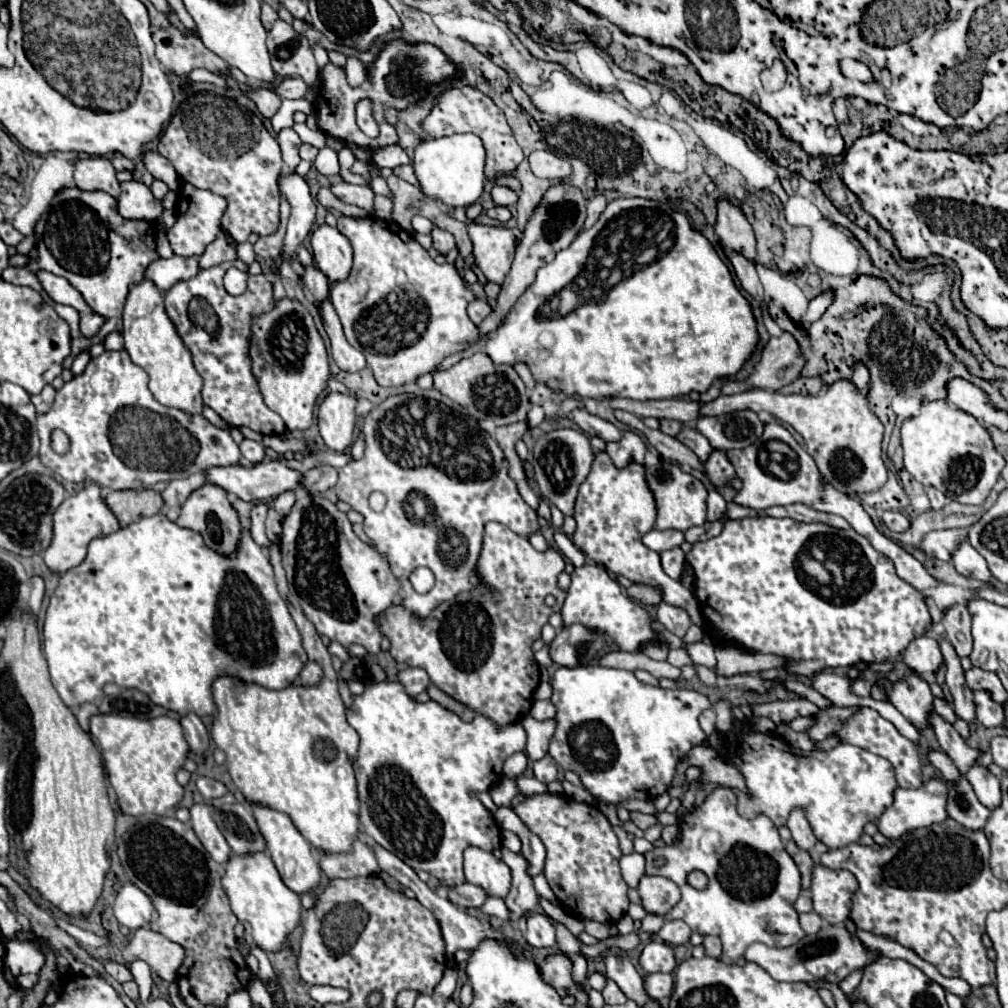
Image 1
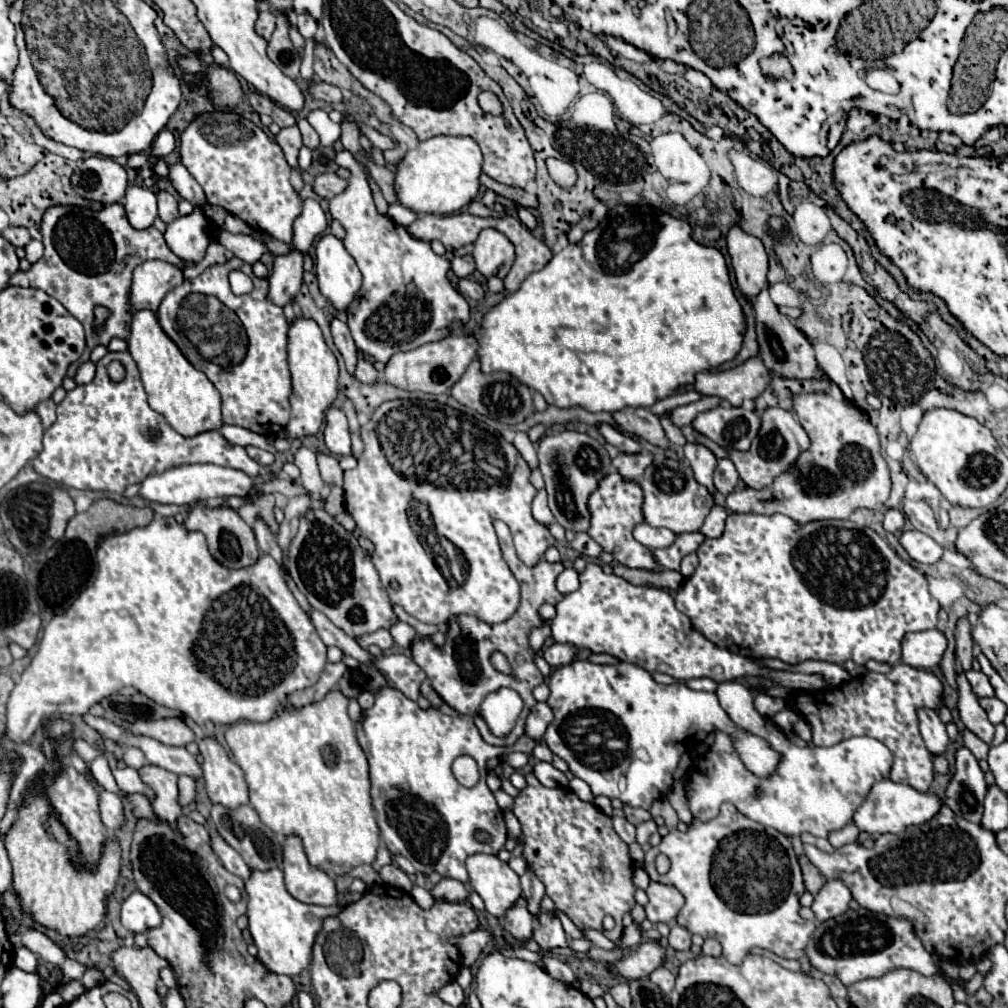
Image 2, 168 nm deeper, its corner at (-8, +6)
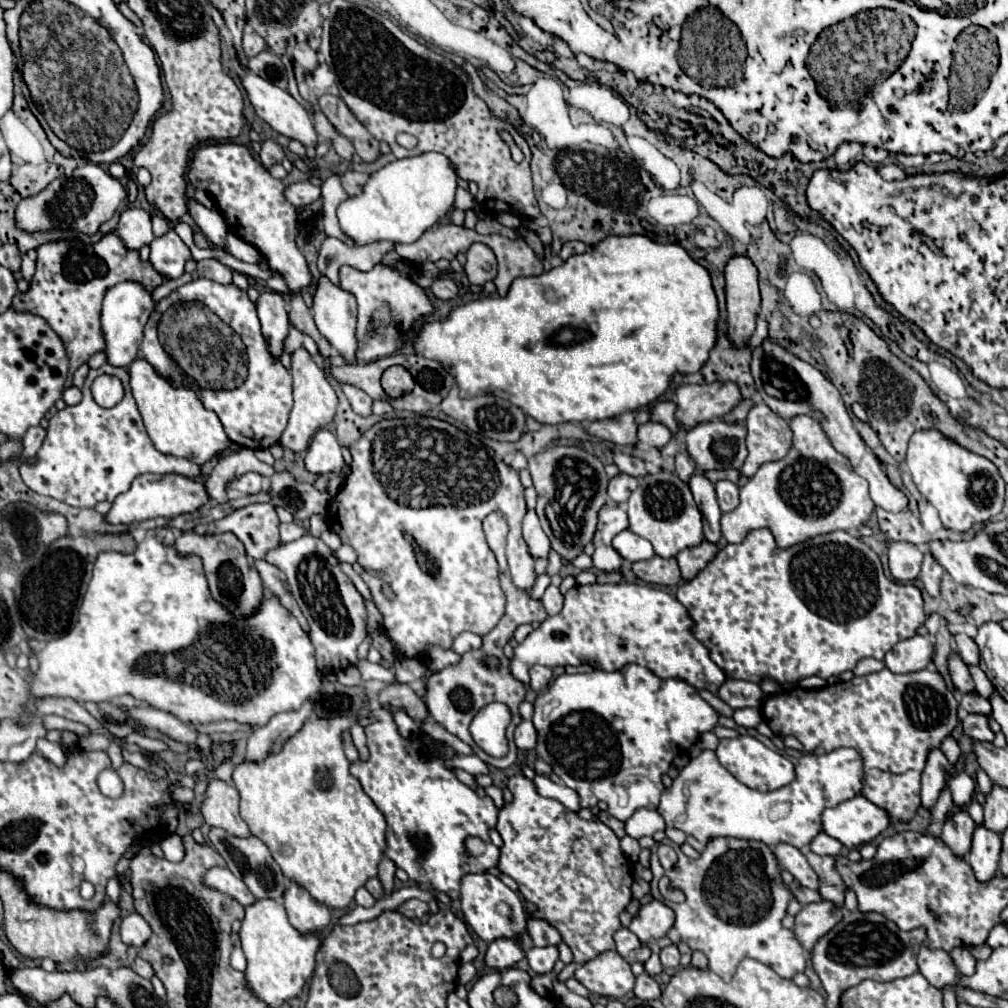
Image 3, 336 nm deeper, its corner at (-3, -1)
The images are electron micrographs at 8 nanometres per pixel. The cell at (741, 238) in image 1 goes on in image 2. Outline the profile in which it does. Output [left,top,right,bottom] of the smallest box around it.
[726,225,768,299]

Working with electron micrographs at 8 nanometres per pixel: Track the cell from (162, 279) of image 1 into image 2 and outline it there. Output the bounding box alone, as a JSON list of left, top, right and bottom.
[130,261,184,309]

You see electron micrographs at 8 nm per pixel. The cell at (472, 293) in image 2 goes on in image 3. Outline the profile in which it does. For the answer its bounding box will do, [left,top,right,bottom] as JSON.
[431,278,459,300]

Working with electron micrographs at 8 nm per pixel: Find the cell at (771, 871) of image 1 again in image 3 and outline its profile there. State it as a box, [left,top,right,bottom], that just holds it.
[651,838,805,982]

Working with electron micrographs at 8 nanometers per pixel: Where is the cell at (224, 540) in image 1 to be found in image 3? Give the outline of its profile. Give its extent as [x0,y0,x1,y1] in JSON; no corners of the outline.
[175,532,263,618]

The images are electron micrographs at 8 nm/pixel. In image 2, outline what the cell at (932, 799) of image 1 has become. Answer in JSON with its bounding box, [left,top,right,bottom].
[854,779,942,833]

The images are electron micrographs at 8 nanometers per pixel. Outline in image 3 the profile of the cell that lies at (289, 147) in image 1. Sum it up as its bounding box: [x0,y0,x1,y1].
[259,140,285,168]

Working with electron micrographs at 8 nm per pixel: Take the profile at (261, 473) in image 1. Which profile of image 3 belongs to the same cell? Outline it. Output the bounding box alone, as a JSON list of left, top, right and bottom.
[105,474,205,524]

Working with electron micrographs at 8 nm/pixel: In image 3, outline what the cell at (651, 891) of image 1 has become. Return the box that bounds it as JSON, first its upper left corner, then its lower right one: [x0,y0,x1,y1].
[629,900,675,942]

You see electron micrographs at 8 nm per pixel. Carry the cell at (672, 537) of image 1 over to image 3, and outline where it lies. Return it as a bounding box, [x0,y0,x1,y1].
[611,530,655,562]

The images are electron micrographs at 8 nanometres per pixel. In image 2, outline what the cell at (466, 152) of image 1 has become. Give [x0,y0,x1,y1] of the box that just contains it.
[396,135,482,215]

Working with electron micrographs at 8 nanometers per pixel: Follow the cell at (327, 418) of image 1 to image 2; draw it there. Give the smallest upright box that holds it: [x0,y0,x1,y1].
[324,407,350,455]

